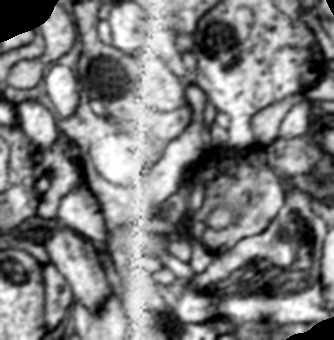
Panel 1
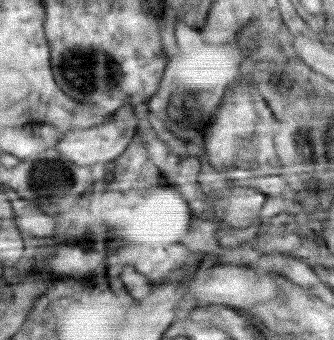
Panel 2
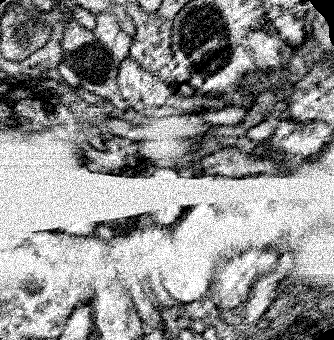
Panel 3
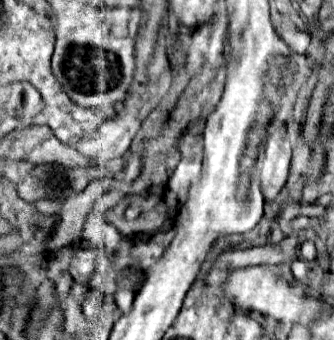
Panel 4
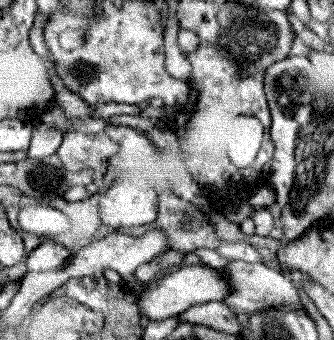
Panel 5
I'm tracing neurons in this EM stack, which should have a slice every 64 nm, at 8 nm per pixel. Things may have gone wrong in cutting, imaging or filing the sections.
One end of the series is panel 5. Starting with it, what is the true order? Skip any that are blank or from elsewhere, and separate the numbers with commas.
5, 1, 2, 3, 4

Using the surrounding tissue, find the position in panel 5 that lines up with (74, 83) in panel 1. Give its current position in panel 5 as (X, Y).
(39, 209)

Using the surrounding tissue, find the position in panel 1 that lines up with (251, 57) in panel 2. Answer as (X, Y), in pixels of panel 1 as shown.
(307, 185)

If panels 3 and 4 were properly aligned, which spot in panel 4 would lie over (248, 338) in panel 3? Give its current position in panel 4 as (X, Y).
(325, 181)

